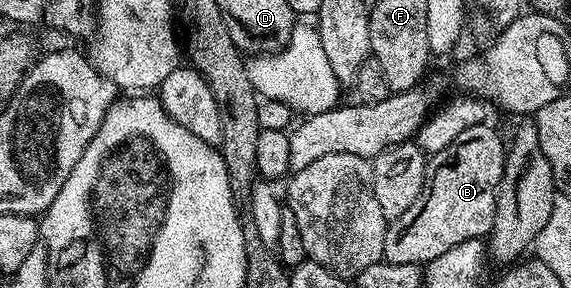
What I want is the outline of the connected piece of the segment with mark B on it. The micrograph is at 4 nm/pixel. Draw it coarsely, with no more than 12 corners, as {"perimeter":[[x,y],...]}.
{"perimeter":[[488,125],[430,156],[384,260],[490,236],[507,160]]}

